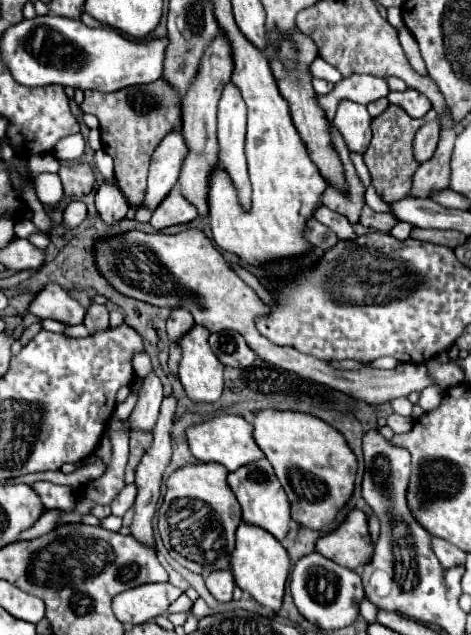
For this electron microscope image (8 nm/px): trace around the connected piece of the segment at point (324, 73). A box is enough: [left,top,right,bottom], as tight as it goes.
[310,57,342,83]

